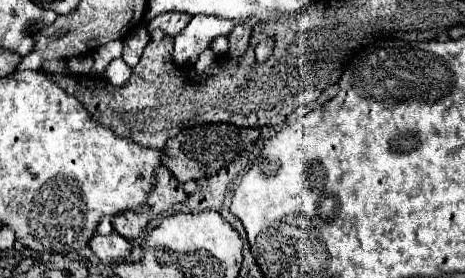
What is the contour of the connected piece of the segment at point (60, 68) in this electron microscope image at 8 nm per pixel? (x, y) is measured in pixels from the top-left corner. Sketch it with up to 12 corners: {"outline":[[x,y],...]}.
{"outline":[[44,60],[40,70],[46,74],[70,74],[64,60]]}

